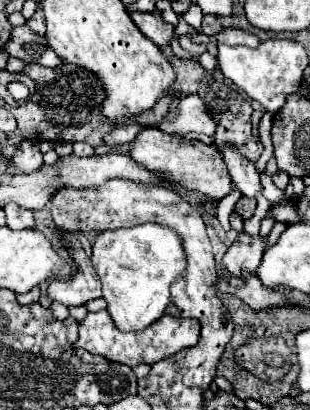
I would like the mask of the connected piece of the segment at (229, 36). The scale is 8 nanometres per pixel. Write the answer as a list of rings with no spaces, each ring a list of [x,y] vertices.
[[[225,27],[225,29],[221,29],[215,37],[217,37],[219,43],[225,43],[225,45],[247,45],[247,47],[257,47],[257,45],[261,43],[259,37],[255,37],[253,33],[241,31],[241,29],[235,29],[235,27]]]

